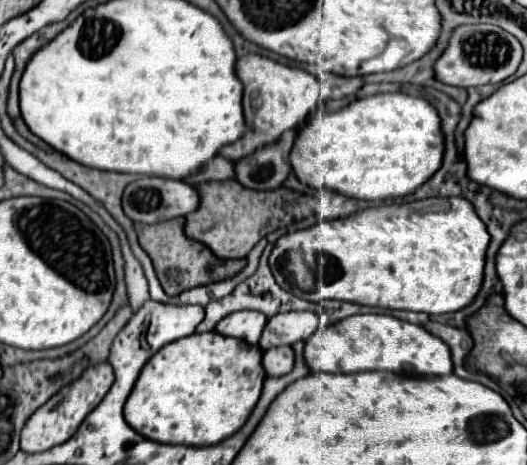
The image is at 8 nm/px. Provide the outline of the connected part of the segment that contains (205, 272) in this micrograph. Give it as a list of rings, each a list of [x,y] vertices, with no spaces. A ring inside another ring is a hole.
[[[179,217],[179,219],[173,219],[173,221],[155,223],[155,225],[135,223],[141,247],[151,257],[155,273],[157,273],[157,279],[161,281],[161,287],[165,289],[165,293],[169,293],[171,297],[179,295],[183,291],[189,291],[193,287],[201,287],[201,285],[209,285],[209,283],[231,279],[247,265],[247,259],[229,259],[229,261],[219,259],[217,255],[213,255],[213,251],[209,247],[205,247],[199,241],[189,239],[185,235],[183,227],[185,227],[185,217]]]

